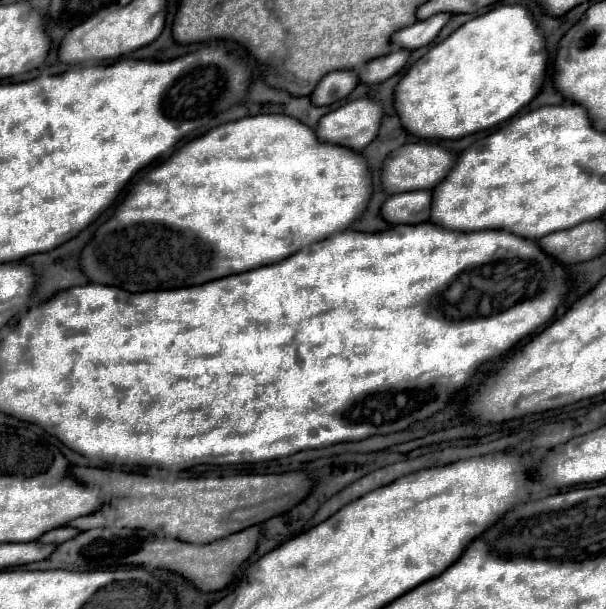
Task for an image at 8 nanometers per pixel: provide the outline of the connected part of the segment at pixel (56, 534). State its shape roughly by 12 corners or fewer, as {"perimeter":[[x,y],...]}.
{"perimeter":[[58,528],[40,536],[36,542],[62,544],[64,538],[74,538],[78,530]]}

